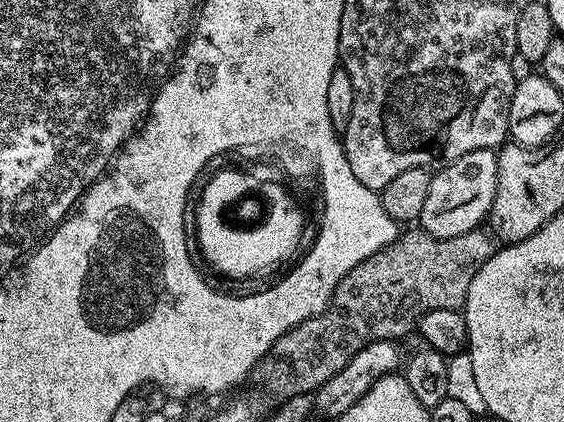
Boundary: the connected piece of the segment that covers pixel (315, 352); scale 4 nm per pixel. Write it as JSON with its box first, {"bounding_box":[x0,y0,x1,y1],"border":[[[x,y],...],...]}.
{"bounding_box":[255,229,495,400],"border":[[[409,229],[406,233],[398,234],[396,241],[384,247],[379,253],[367,257],[347,273],[339,281],[335,289],[332,301],[324,311],[320,311],[315,317],[303,321],[297,327],[292,327],[269,350],[257,364],[255,364],[256,386],[266,396],[278,395],[278,400],[295,397],[297,394],[308,395],[322,387],[359,349],[371,345],[375,341],[392,339],[401,341],[408,331],[414,330],[418,319],[422,319],[427,312],[435,309],[451,309],[456,311],[464,308],[467,289],[471,289],[471,280],[475,273],[492,257],[495,250],[495,239],[488,230],[478,229],[471,233],[459,233],[459,237],[431,237],[420,229]]]}

